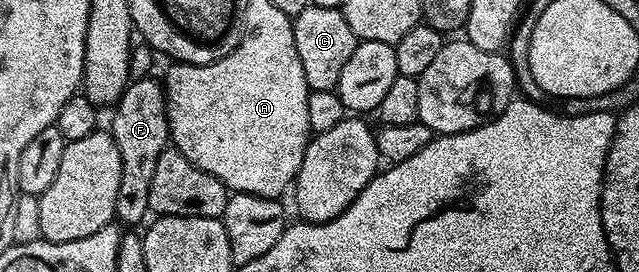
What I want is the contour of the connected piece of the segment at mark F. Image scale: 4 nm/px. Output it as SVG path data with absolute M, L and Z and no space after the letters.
M133 78L116 100L114 110L110 134L118 145L118 157L122 157L122 181L118 185L115 218L121 224L143 224L150 215L150 181L158 166L158 157L162 157L170 143L163 86L157 80L155 83L152 79Z

